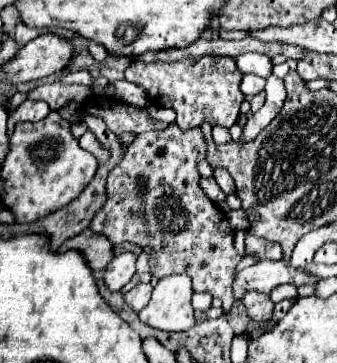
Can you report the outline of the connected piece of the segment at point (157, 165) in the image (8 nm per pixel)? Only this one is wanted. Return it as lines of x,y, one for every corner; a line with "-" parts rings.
171,123
163,131
147,131
135,137
135,141
127,147
125,159
119,163
117,169
109,173
107,191
109,201
101,207
101,211
93,217
89,229
95,233
107,235
113,243
137,243
151,251
151,273
155,277
167,277
175,273
187,273
193,279
193,289
197,293
209,291
213,297
223,301
223,307
229,311
235,301
233,297
233,279
235,279
235,265
241,257
235,251
233,237
235,231
229,225
227,215
213,203
199,185
199,171
197,163
207,159
207,141
203,137
201,127
181,129
177,123

